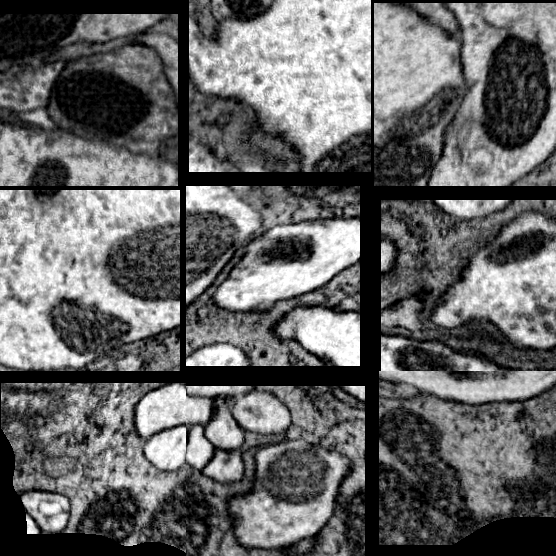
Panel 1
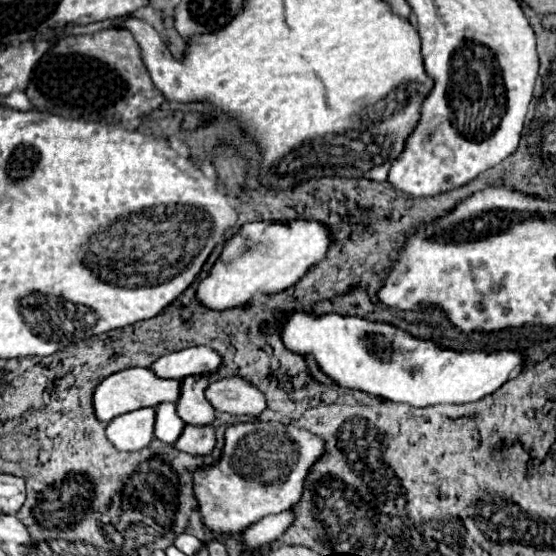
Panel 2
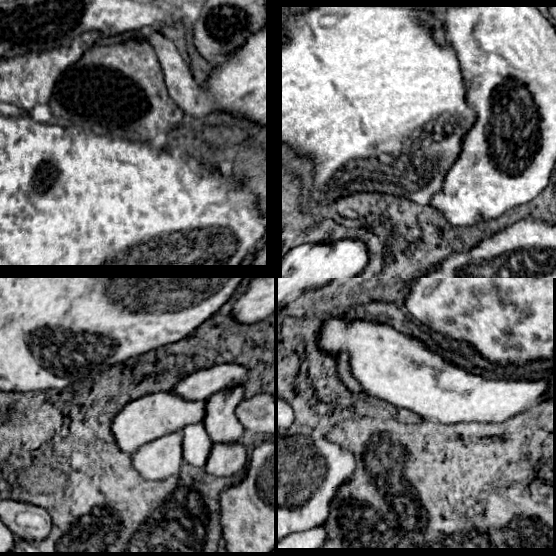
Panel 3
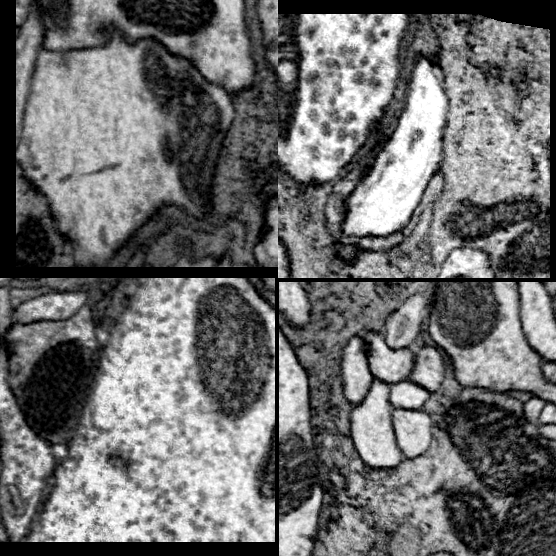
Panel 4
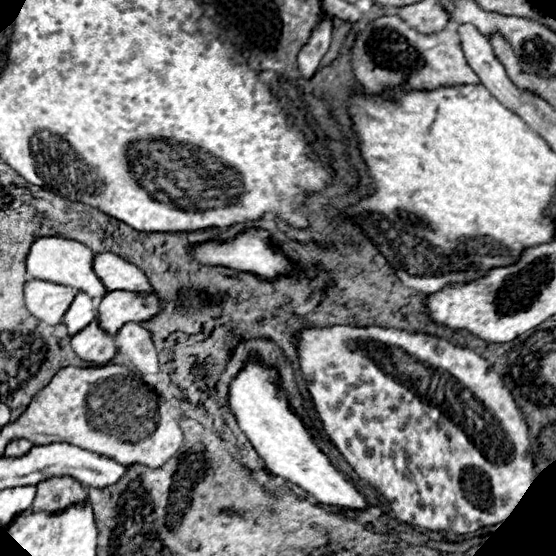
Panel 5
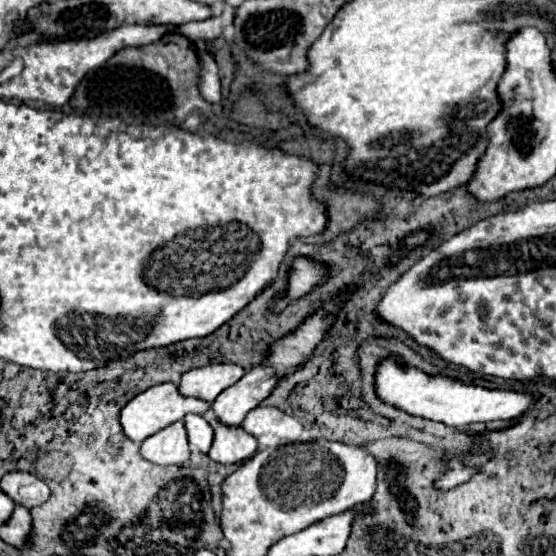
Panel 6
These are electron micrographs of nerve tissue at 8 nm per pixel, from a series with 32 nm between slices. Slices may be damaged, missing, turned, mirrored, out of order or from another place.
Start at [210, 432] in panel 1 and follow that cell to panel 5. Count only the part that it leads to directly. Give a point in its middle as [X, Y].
[113, 311]

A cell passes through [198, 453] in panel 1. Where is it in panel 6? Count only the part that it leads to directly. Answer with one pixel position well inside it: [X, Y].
[200, 436]

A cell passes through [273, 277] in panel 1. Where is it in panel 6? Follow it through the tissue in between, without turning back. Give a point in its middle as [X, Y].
[304, 276]

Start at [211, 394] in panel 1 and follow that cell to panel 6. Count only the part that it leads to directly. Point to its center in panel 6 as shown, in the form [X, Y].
[207, 383]

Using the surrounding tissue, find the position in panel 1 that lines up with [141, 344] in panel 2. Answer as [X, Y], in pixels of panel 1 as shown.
[173, 351]

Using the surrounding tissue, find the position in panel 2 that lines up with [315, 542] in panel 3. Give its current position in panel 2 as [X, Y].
[292, 522]

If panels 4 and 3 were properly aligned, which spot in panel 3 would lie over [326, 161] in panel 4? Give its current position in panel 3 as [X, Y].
[420, 304]

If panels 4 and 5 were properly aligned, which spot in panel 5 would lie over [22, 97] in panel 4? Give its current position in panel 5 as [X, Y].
[530, 121]

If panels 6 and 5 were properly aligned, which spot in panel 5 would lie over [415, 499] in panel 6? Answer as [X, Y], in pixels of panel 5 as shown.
[187, 503]

